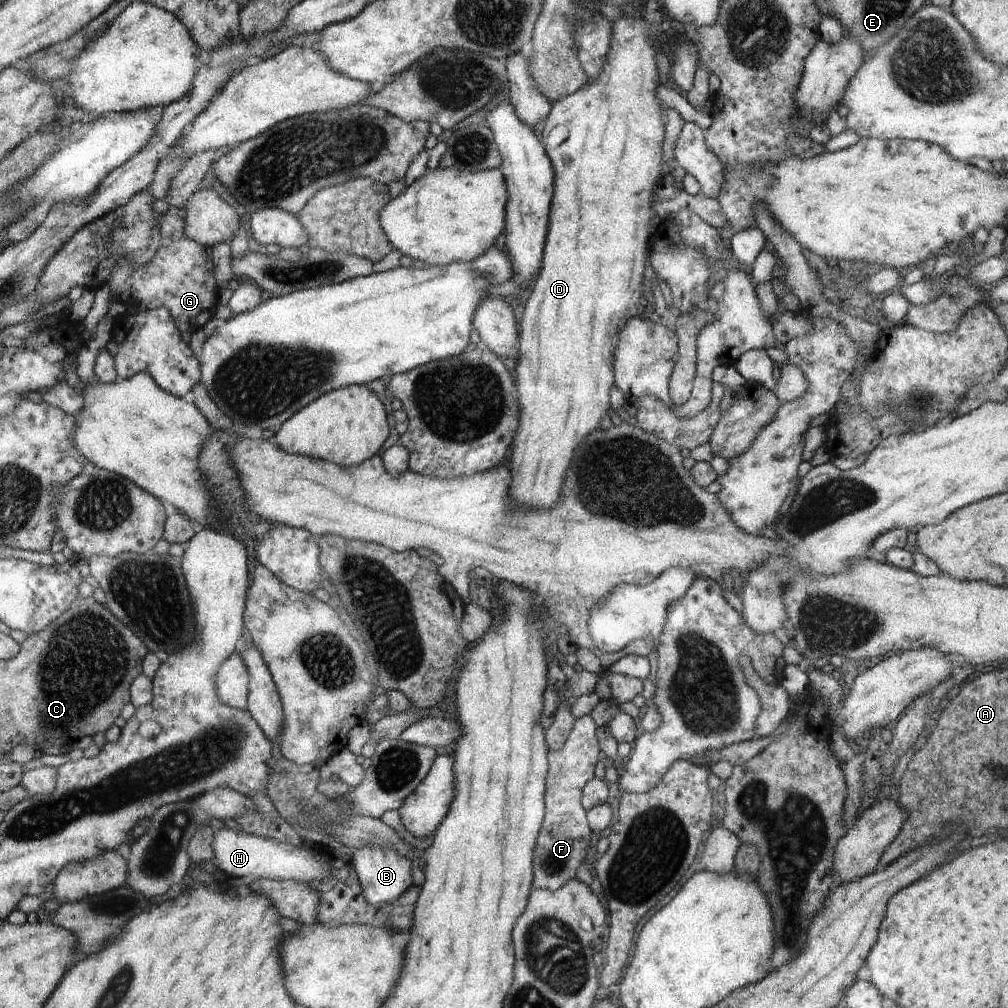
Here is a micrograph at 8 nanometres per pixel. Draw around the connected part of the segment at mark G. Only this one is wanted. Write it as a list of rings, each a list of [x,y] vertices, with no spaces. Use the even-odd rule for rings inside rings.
[[[174,207],[166,214],[159,215],[158,229],[161,242],[154,258],[138,268],[128,260],[117,262],[117,267],[107,282],[114,290],[114,294],[122,292],[124,288],[124,292],[128,292],[132,299],[140,302],[142,309],[151,311],[166,308],[180,334],[196,332],[214,317],[219,304],[220,289],[214,278],[213,247],[186,238],[184,218],[186,218],[184,209]]]

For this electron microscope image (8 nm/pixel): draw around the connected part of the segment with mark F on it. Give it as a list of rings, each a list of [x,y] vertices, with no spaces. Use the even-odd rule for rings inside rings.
[[[590,715],[581,716],[574,722],[562,750],[548,749],[545,813],[534,848],[532,889],[554,891],[562,888],[566,882],[576,879],[576,870],[585,860],[591,828],[588,826],[587,812],[581,803],[581,794],[584,785],[594,778],[594,768],[600,756],[596,725]]]

